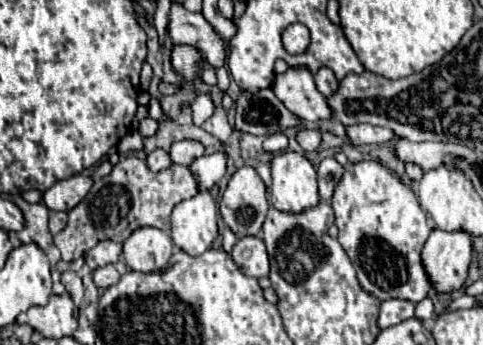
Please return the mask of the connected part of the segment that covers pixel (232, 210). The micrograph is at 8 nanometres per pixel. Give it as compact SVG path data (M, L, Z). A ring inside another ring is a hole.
M251 164L241 166L231 176L221 196L219 210L225 224L237 236L261 236L261 222L265 222L269 202L265 184Z

